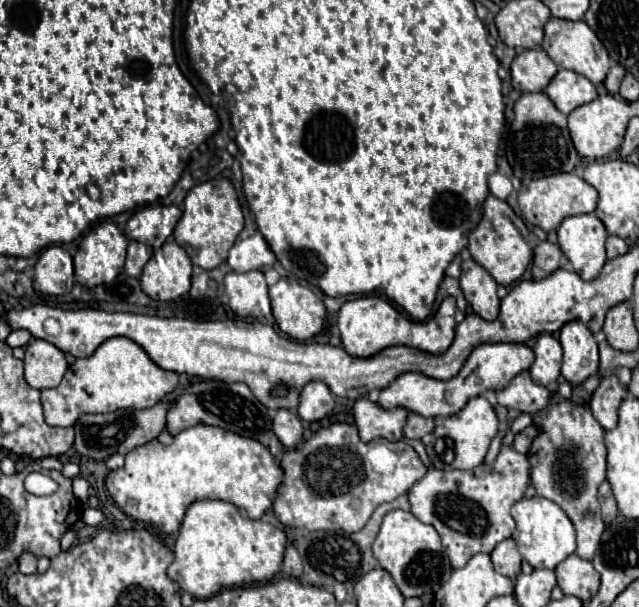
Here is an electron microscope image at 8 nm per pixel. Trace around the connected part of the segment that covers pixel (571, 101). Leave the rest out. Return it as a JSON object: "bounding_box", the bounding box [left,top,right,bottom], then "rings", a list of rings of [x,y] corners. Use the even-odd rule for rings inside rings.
{"bounding_box":[544,69,598,113],"rings":[[[560,69],[554,79],[548,83],[544,93],[552,99],[552,103],[558,107],[562,113],[570,113],[576,107],[590,103],[598,97],[596,87],[584,77],[568,69]]]}

